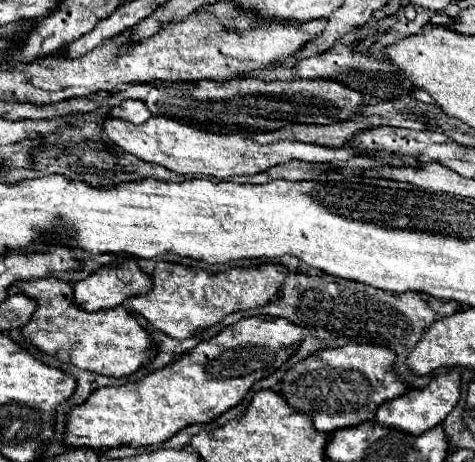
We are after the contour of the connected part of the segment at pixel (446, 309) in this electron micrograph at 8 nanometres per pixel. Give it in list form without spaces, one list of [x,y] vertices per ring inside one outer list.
[[[429,296],[427,298],[427,306],[437,314],[437,316],[449,316],[449,314],[453,314],[453,312],[457,312],[459,310],[459,302],[453,302],[453,300],[439,300],[439,298],[433,298],[433,296]]]

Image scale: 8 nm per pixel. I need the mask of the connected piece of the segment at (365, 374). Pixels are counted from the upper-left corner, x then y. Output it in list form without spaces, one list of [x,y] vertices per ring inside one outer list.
[[[369,344],[325,348],[297,362],[295,370],[287,370],[279,394],[293,410],[309,414],[313,426],[319,432],[331,434],[339,428],[349,428],[373,420],[375,410],[381,406],[377,404],[377,398],[387,402],[401,396],[407,390],[407,384],[397,380],[391,372],[393,360],[393,352]]]

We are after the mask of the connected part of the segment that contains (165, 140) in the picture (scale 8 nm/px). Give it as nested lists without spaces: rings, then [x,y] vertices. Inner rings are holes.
[[[151,116],[145,124],[129,124],[125,120],[117,118],[107,118],[103,122],[103,132],[107,138],[123,148],[125,152],[147,160],[161,164],[173,172],[179,174],[205,174],[205,176],[215,176],[215,178],[229,178],[235,174],[259,174],[275,164],[285,164],[293,158],[305,160],[305,162],[345,162],[357,150],[351,148],[323,148],[323,146],[313,146],[313,144],[303,144],[303,142],[273,142],[273,144],[257,144],[249,136],[241,134],[213,134],[213,132],[203,132],[193,126],[185,126],[181,122],[163,118],[163,116]]]

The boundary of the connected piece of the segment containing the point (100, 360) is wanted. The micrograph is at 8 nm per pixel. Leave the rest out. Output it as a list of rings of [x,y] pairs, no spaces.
[[[39,278],[17,284],[19,290],[31,298],[37,308],[33,318],[21,328],[21,336],[41,352],[57,358],[59,362],[97,372],[103,376],[129,376],[151,360],[153,342],[139,322],[125,310],[115,306],[99,312],[85,312],[73,304],[71,284],[57,278]]]

